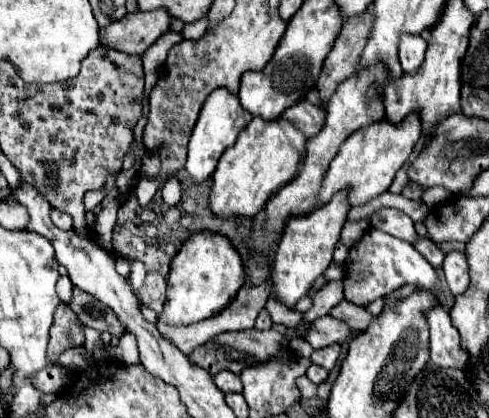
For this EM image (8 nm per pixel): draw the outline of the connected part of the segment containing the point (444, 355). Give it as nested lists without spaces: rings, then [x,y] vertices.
[[[435,306],[427,312],[427,322],[431,328],[431,360],[441,368],[465,368],[469,352],[461,348],[459,332],[451,324],[449,314],[441,306]]]

